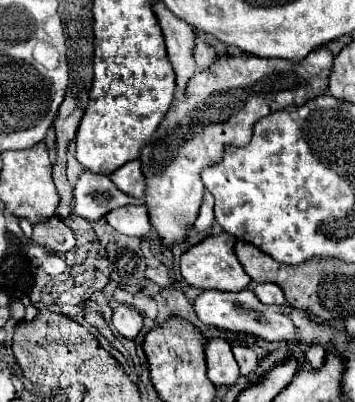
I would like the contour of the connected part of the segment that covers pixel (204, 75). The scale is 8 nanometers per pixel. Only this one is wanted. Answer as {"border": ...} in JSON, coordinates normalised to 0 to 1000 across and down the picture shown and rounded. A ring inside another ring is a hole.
{"border":[[[893,117],[870,142],[848,152],[803,152],[803,147],[741,147],[741,142],[668,142],[634,137],[600,172],[561,177],[538,192],[521,231],[499,241],[465,286],[459,306],[425,341],[420,361],[397,376],[397,430],[408,440],[408,510],[420,520],[425,560],[454,600],[454,614],[470,619],[476,609],[515,604],[544,570],[544,555],[561,535],[566,490],[572,490],[572,455],[561,435],[577,415],[611,410],[628,396],[639,366],[690,366],[707,351],[707,316],[746,286],[808,271],[808,266],[848,266],[870,246],[921,231],[927,216],[927,177],[938,162],[938,132],[921,117]]]}

